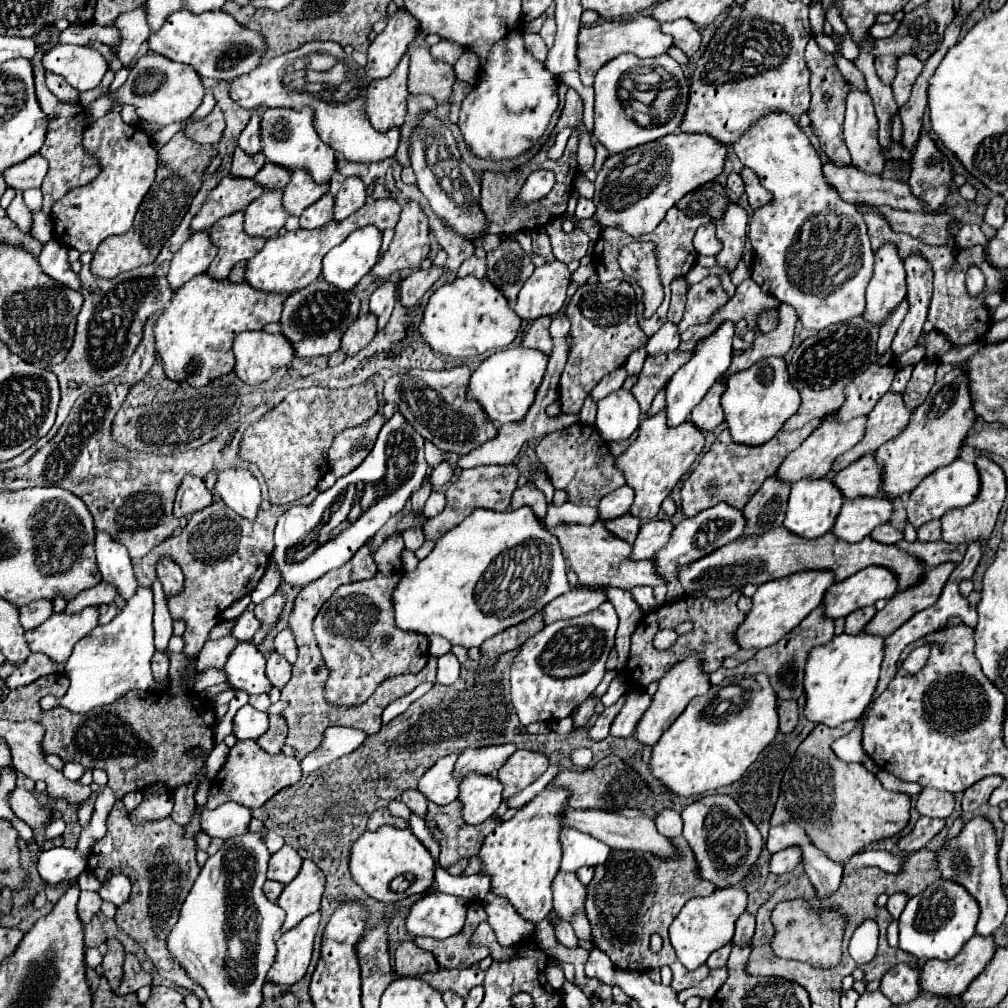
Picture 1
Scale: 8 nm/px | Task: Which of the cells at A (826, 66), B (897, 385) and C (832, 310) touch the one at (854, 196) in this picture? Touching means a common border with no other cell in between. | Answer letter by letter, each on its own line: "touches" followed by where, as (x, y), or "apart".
A: touches (838, 165)
B: apart
C: touches (835, 189)

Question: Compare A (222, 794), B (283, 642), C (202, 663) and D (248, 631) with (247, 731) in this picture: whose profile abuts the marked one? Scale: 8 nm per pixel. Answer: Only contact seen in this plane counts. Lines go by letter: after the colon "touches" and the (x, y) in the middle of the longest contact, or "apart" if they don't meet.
A: touches (246, 739)
B: apart
C: apart
D: apart

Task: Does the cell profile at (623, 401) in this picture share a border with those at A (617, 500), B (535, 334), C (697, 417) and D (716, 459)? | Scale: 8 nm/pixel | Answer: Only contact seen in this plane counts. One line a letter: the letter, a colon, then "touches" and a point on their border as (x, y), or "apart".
A: apart
B: apart
C: apart
D: apart

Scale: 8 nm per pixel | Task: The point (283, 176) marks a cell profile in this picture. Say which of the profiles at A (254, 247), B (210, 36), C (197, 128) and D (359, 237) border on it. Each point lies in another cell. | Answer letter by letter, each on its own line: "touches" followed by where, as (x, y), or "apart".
A: apart
B: apart
C: apart
D: apart

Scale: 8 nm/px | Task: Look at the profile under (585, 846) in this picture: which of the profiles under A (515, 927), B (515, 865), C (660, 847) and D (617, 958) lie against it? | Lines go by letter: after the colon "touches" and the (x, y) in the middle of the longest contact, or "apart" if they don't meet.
A: apart
B: touches (560, 846)
C: touches (589, 835)
D: touches (605, 860)

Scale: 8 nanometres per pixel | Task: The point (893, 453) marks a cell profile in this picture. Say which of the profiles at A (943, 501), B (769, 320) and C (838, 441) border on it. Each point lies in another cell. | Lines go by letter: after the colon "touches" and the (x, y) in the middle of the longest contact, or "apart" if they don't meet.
A: touches (933, 471)
B: apart
C: apart

